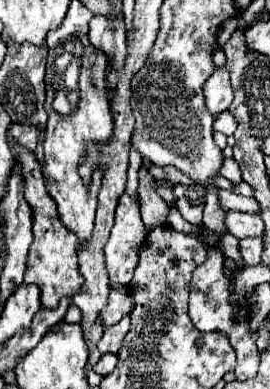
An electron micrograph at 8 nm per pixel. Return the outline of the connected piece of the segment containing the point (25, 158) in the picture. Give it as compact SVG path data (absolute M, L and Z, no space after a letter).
M20 148L16 158L22 164L26 200L34 210L34 226L32 226L34 242L32 242L30 254L28 254L28 268L26 268L24 284L36 284L40 288L42 308L58 308L58 302L62 298L72 298L84 284L84 278L80 276L80 270L78 270L78 240L70 230L64 228L56 204L48 196L42 168L36 162L36 158L32 156L32 152Z

